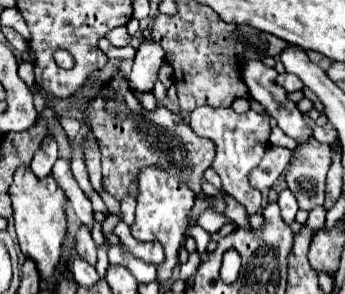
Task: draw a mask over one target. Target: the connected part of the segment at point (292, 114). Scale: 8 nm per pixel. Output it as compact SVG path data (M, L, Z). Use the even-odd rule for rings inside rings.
M245 61L243 77L251 97L265 107L285 135L295 139L299 145L311 139L313 129L305 123L297 105L289 101L287 93L277 85L275 69L265 67L261 61Z

